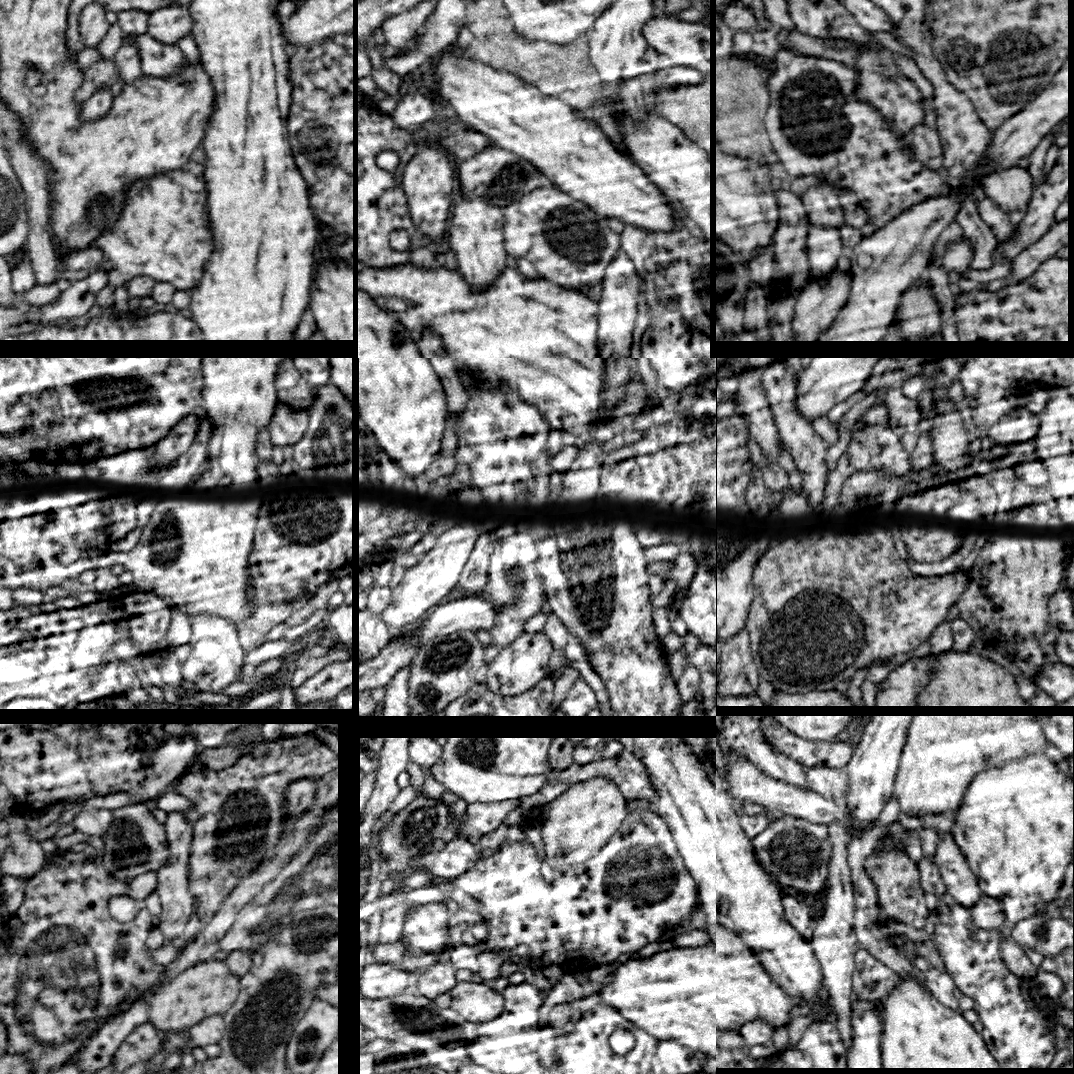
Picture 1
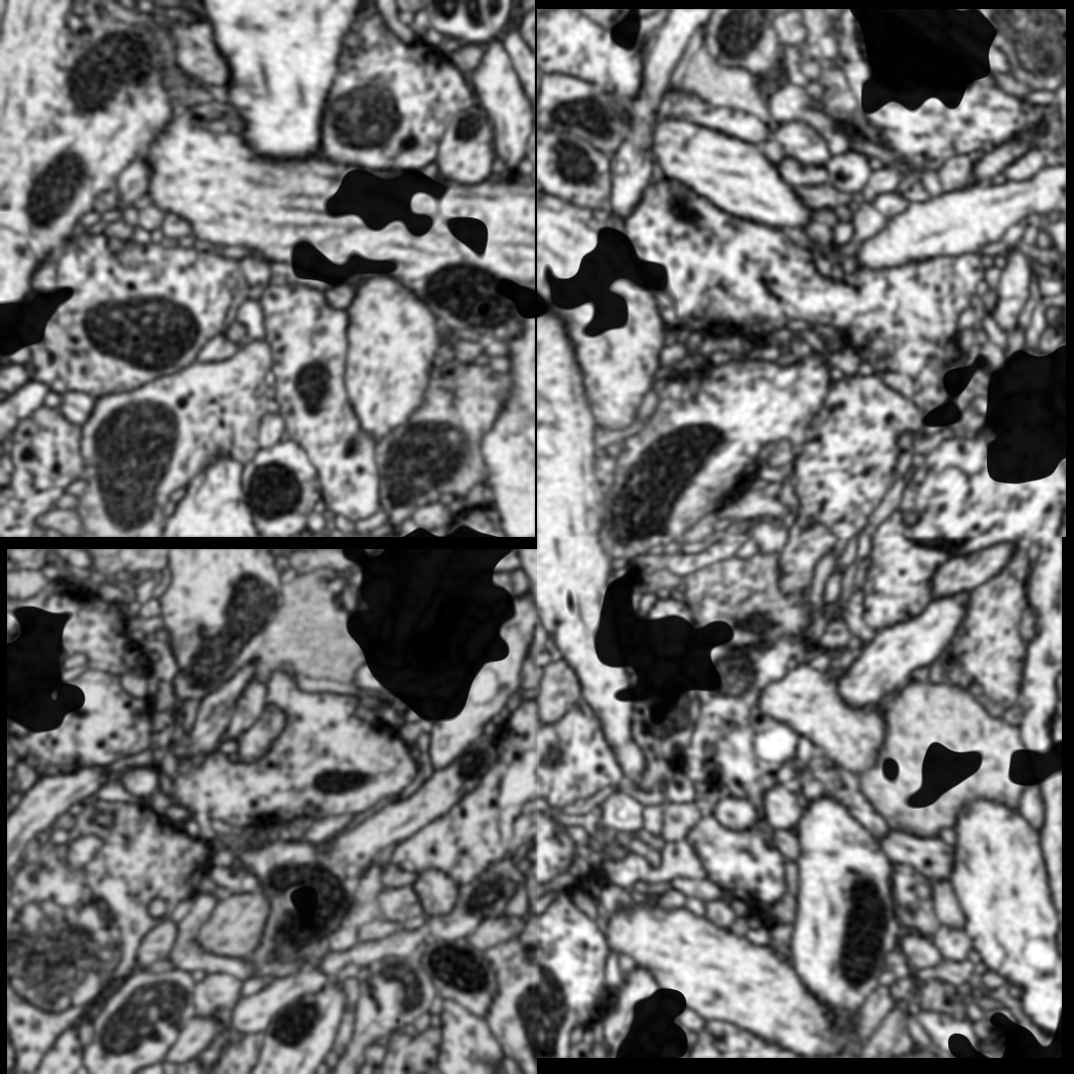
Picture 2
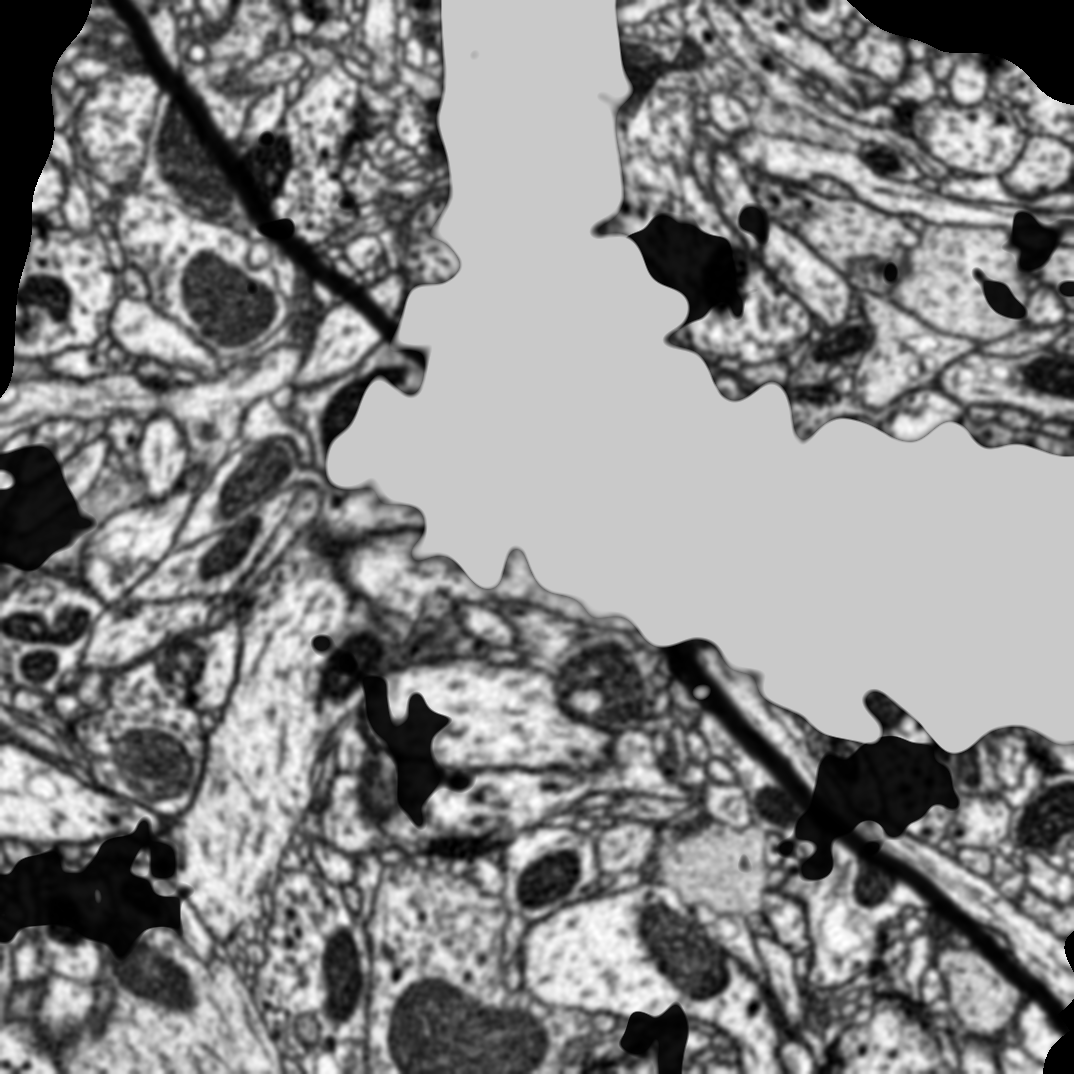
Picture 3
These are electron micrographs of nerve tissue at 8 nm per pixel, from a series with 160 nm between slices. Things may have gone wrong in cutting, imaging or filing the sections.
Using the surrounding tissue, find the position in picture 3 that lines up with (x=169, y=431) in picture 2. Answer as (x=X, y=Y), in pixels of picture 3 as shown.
(x=430, y=997)

